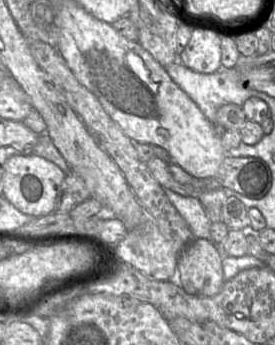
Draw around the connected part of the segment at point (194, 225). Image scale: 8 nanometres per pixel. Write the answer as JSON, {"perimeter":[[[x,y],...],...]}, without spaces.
{"perimeter":[[[165,189],[166,196],[189,226],[194,238],[211,241],[221,255],[221,260],[228,256],[223,250],[223,242],[218,244],[210,235],[211,222],[205,214],[205,209],[199,198],[185,197]]]}

